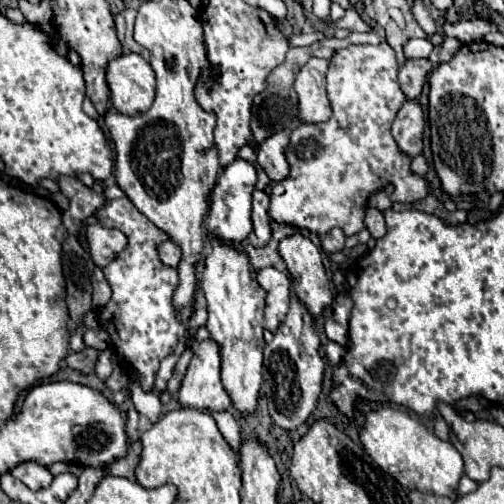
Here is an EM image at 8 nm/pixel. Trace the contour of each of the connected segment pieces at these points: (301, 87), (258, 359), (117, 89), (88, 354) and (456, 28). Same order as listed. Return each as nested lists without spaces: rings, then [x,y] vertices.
[[[311,58],[295,78],[295,92],[299,96],[299,122],[319,124],[331,118],[331,106],[325,92],[327,60]]]
[[[207,238],[211,252],[205,258],[205,268],[201,276],[201,290],[207,300],[209,320],[207,330],[211,338],[219,344],[221,352],[221,382],[231,396],[233,408],[247,418],[255,412],[259,400],[259,388],[263,384],[263,308],[265,292],[257,286],[249,258],[237,252],[231,244],[225,244],[217,238]]]
[[[127,54],[107,64],[107,86],[111,108],[137,116],[147,112],[155,98],[155,74],[139,54]]]
[[[85,348],[85,350],[81,350],[81,352],[69,352],[67,356],[65,356],[65,362],[67,362],[67,366],[69,368],[73,368],[73,370],[77,370],[77,372],[81,372],[81,374],[89,374],[89,372],[93,372],[93,362],[95,362],[95,358],[97,358],[97,350],[93,350],[93,348]]]
[[[475,16],[471,20],[445,22],[443,30],[445,30],[445,36],[453,36],[453,38],[469,44],[469,42],[481,40],[483,34],[489,32],[489,20],[485,16]]]

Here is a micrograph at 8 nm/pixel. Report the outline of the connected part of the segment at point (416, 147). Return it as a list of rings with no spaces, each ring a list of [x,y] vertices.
[[[407,100],[393,122],[393,138],[399,150],[415,158],[423,150],[423,110],[415,100]]]

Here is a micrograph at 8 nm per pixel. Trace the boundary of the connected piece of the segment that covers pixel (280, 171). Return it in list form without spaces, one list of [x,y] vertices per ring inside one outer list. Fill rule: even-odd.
[[[283,128],[275,132],[275,136],[269,136],[263,144],[259,144],[257,162],[273,182],[279,182],[289,174],[289,164],[285,160],[285,148],[289,144],[289,136],[291,128]]]

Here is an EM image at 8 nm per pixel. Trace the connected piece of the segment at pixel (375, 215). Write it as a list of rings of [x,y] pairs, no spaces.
[[[369,208],[369,210],[367,210],[365,226],[367,226],[367,230],[371,232],[371,236],[373,236],[375,240],[379,240],[379,238],[385,236],[385,220],[383,220],[383,214],[381,214],[377,208]]]

